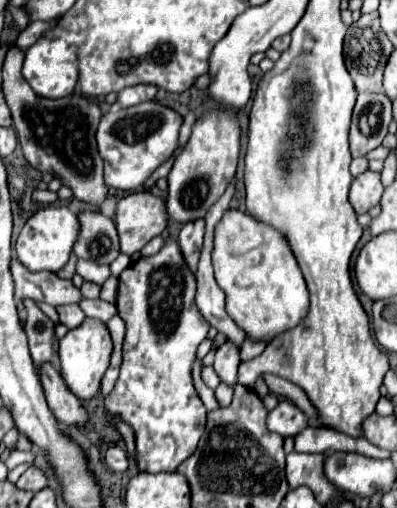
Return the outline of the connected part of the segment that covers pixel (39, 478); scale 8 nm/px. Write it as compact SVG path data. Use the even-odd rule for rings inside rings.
M30 466L30 468L20 476L20 480L16 482L16 486L18 486L20 490L38 492L38 490L42 490L42 488L48 486L48 478L46 478L44 470L40 470L40 468L36 468L36 466Z

